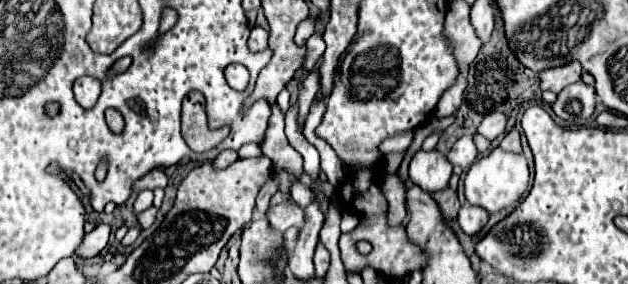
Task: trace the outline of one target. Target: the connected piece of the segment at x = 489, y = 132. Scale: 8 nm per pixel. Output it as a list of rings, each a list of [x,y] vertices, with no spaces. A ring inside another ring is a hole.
[[[490,110],[483,118],[483,122],[477,126],[477,134],[485,136],[487,140],[495,140],[499,134],[505,132],[505,124],[507,124],[507,116],[504,113]]]

